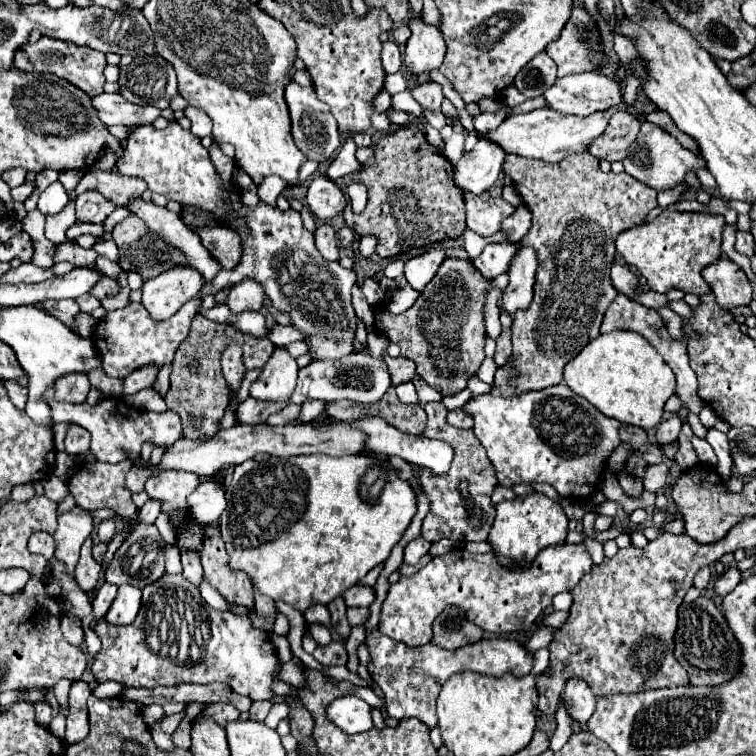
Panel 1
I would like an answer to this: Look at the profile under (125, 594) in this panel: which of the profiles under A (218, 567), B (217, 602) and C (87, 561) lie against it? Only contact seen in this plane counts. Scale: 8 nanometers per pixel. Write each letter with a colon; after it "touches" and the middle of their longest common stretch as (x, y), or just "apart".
A: apart
B: apart
C: apart

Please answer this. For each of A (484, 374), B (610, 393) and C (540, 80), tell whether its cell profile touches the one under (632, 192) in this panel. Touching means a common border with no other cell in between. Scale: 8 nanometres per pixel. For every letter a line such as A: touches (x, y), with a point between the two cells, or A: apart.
A: touches (494, 376)
B: touches (575, 356)
C: apart

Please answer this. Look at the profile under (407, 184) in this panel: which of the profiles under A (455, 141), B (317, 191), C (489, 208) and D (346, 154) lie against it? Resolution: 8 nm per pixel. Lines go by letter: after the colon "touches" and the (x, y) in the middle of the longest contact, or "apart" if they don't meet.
A: touches (447, 158)
B: touches (338, 184)
C: touches (465, 209)
D: touches (350, 174)

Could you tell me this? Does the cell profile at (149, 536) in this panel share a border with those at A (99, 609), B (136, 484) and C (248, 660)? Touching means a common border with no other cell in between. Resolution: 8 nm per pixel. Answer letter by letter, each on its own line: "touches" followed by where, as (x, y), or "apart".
A: touches (111, 583)
B: apart
C: touches (154, 581)

